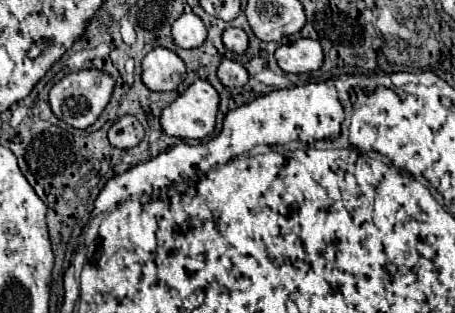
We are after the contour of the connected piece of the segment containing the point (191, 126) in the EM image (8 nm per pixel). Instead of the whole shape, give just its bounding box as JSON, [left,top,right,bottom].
[161,80,217,140]

